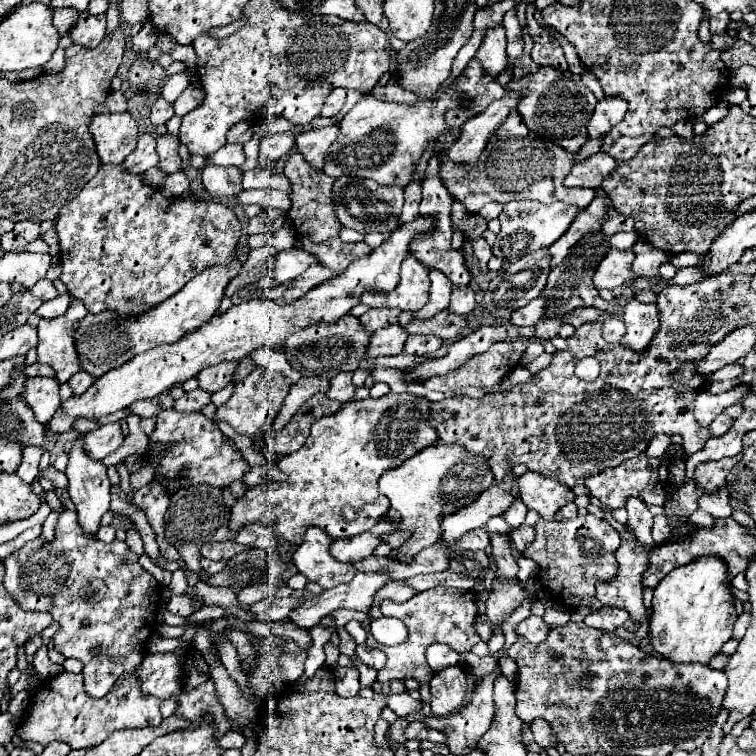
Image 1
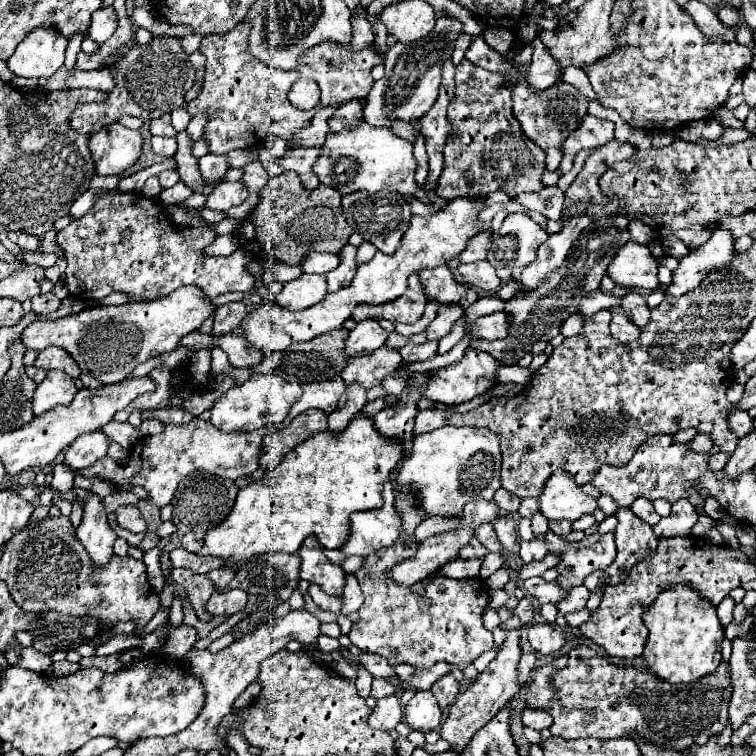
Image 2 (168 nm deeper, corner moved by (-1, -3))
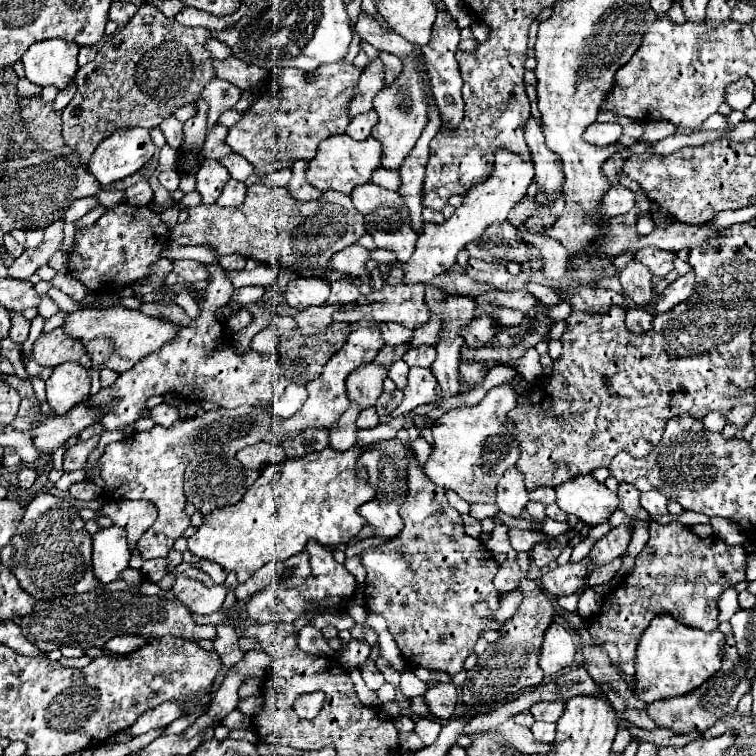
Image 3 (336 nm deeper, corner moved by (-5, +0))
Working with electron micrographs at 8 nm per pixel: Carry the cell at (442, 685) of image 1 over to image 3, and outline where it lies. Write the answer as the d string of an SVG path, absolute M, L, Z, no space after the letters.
M439 683L425 693L425 705L437 719L451 719L457 707L457 687L453 683Z

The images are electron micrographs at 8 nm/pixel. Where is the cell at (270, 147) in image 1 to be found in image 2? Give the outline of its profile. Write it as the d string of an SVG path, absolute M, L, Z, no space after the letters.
M329 106L325 110L319 110L315 114L315 122L311 122L311 126L307 128L301 128L295 132L295 140L293 140L293 146L295 148L303 148L303 146L321 146L325 142L325 136L329 132L329 126L327 126L327 116L331 116L335 112L335 106Z

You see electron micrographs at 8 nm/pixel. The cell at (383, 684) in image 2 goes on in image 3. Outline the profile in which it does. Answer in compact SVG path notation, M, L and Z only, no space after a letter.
M367 659L367 661L363 663L363 667L361 667L361 675L363 675L367 687L373 689L373 691L377 691L377 689L385 683L385 679L383 679L381 671L375 667L375 661L373 661L373 659Z

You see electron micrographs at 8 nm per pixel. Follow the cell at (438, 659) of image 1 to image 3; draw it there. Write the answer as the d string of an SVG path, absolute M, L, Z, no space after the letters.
M403 671L401 673L401 685L399 685L399 689L403 691L405 697L415 697L415 695L423 697L425 691L427 691L427 683L421 681L421 679L417 679L413 671Z

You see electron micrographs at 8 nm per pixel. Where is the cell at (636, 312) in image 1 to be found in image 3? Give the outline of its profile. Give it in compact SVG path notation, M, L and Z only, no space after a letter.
M629 261L627 267L619 273L619 281L625 289L625 295L635 301L635 305L647 305L653 299L653 277L645 265L639 261Z

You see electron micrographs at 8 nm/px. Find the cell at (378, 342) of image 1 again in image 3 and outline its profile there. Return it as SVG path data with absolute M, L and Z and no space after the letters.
M367 363L355 373L351 373L347 379L347 397L349 401L357 403L359 409L369 409L377 403L381 391L383 391L383 377L387 377L387 369L379 367L375 363Z

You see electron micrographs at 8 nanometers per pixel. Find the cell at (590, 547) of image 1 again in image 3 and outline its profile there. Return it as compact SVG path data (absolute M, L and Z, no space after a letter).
M619 525L619 527L613 527L609 531L609 535L605 535L603 539L599 539L593 549L591 549L591 555L589 559L593 563L589 563L589 569L593 571L595 567L599 565L605 565L605 563L611 563L613 559L621 557L627 549L631 541L631 529L627 525Z

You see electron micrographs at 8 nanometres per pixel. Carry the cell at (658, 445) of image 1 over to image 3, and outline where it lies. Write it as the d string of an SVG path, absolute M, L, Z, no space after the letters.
M707 413L707 417L703 417L703 423L709 431L721 431L727 425L727 421L723 421L721 413Z

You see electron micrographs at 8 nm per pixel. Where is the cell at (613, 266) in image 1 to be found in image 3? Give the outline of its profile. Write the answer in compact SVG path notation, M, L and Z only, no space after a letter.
M643 247L635 253L635 259L641 261L643 265L647 265L651 269L651 273L655 277L665 277L669 271L673 271L673 259L675 259L675 251L665 251L665 249L657 249L657 247Z

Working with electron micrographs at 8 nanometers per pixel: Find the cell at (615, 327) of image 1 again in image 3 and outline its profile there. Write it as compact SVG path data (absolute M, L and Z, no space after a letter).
M629 309L625 323L633 333L647 333L653 327L653 315L645 309Z

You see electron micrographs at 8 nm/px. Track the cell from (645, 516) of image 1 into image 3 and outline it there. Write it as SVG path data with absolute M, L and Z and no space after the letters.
M659 491L641 493L641 507L649 511L649 515L667 515L667 497Z

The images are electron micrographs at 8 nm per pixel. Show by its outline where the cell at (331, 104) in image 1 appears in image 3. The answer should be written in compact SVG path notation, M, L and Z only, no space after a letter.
M369 111L369 113L361 113L361 115L355 115L353 121L349 123L347 127L347 135L351 139L357 139L357 141L363 141L371 135L371 129L377 121L377 113L375 111Z

